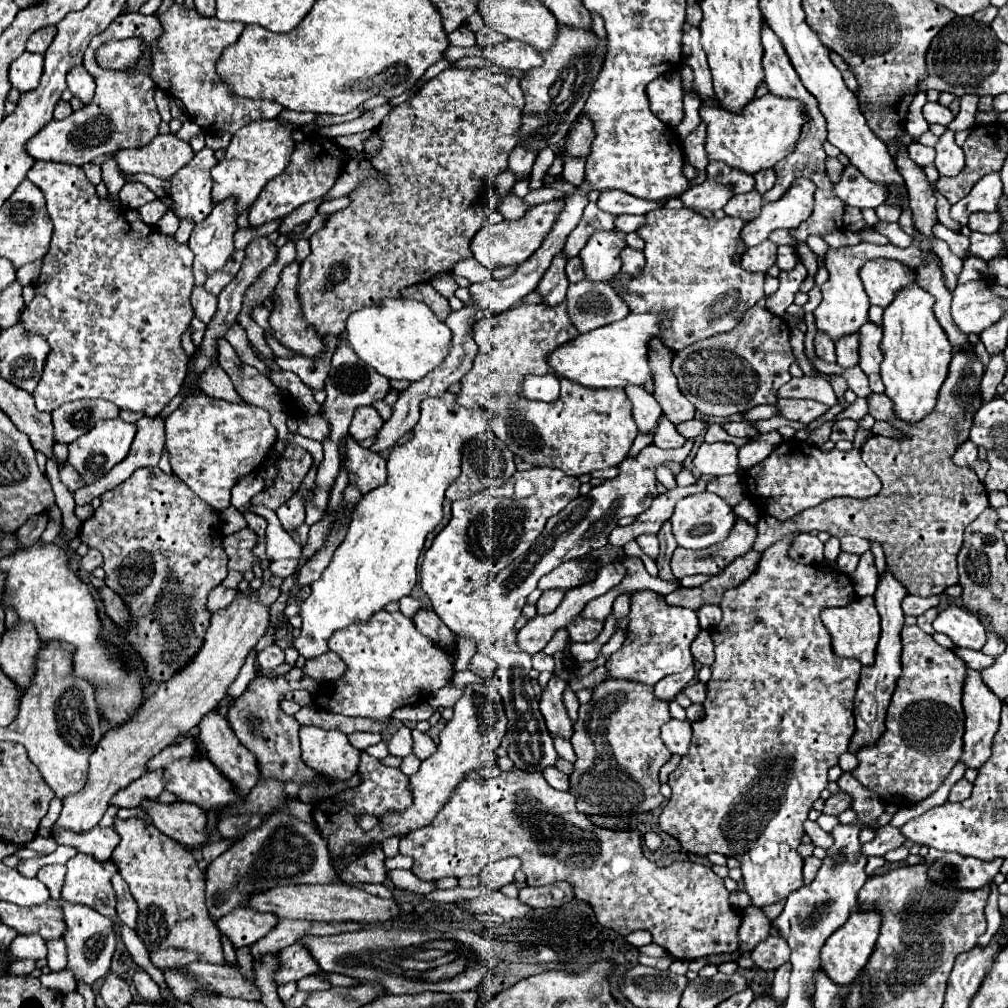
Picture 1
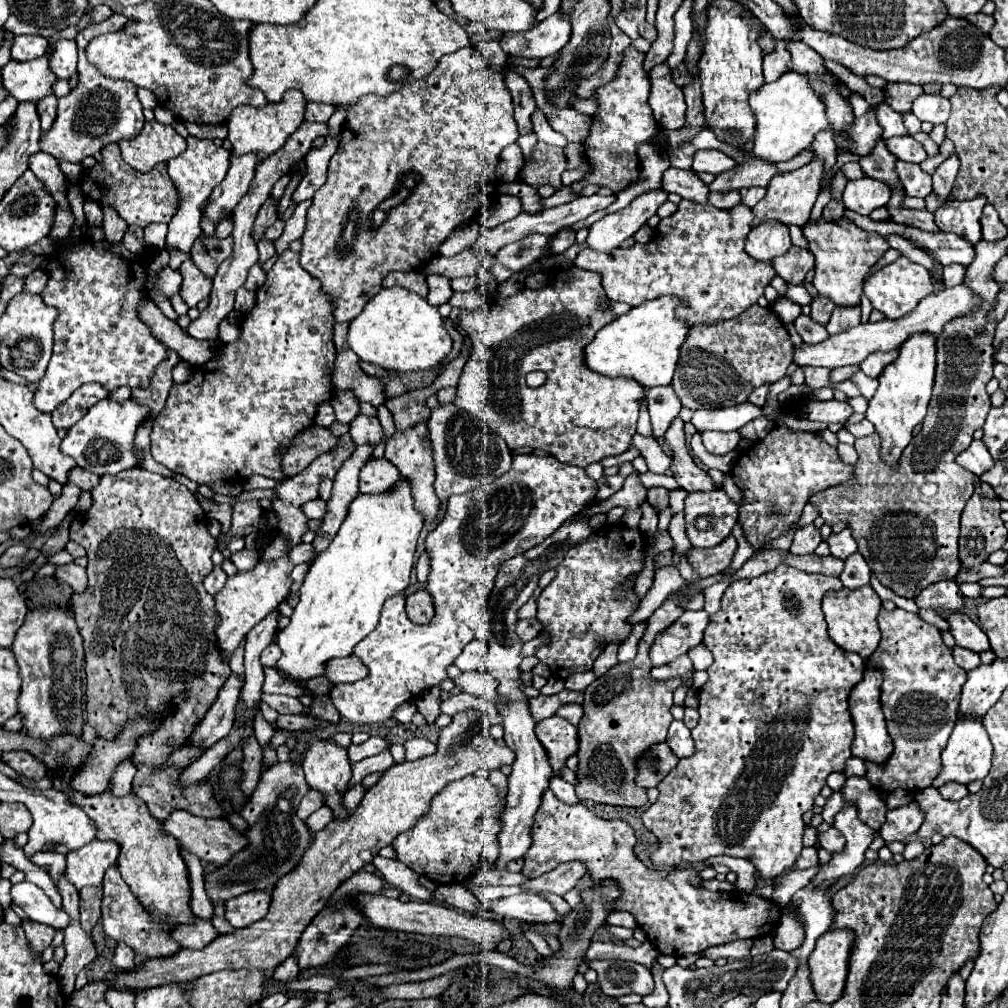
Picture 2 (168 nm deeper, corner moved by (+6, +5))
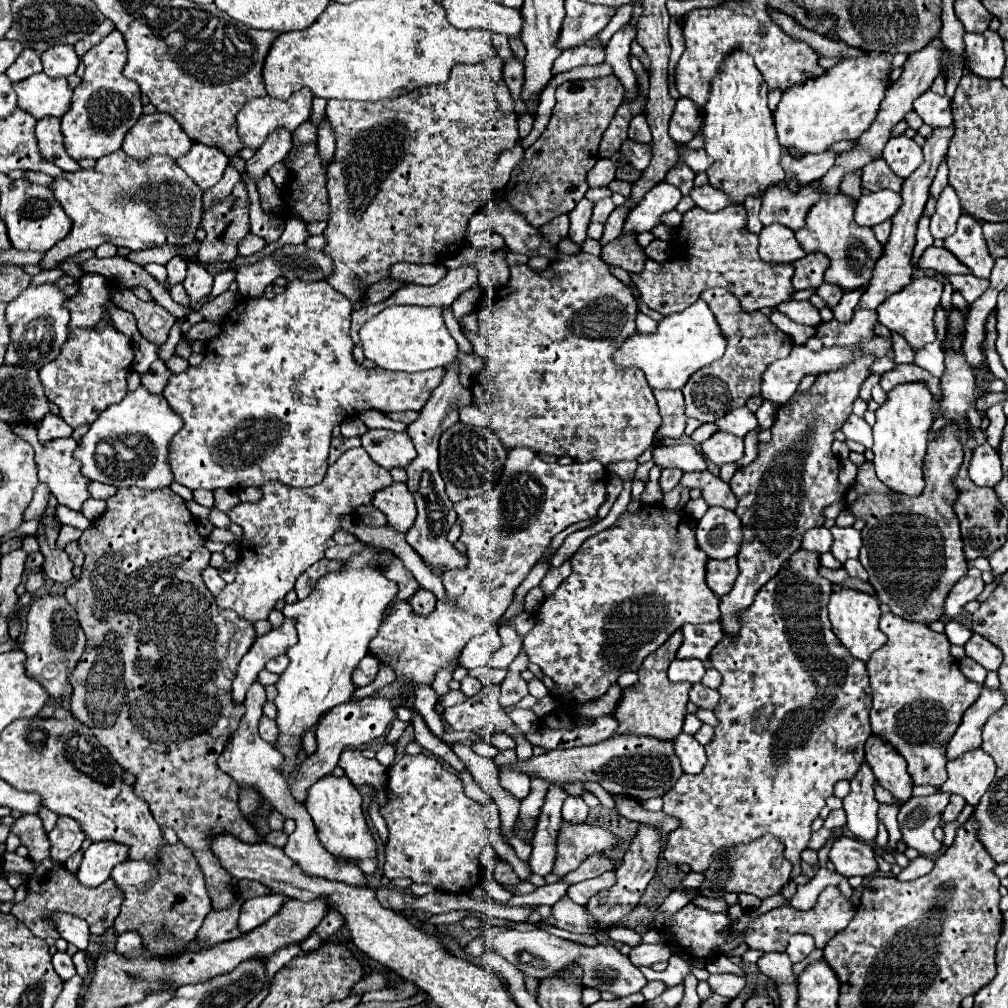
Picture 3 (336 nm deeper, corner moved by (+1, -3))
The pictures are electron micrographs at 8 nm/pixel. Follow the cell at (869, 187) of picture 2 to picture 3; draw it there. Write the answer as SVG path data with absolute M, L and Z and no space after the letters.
M879 190L859 198L855 208L855 222L859 226L877 226L891 220L901 208L901 194L893 190Z

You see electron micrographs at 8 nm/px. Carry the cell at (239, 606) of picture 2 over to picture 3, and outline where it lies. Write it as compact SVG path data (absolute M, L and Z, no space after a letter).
M351 448L347 452L343 452L335 464L331 464L327 468L327 474L323 478L323 482L311 486L311 488L293 488L293 486L285 486L285 484L277 484L277 482L269 482L261 486L261 500L257 502L239 502L237 506L233 506L227 516L233 524L241 526L243 530L243 540L239 544L239 562L237 562L237 576L231 584L227 584L221 594L215 598L219 608L229 608L233 612L237 612L241 618L249 620L249 622L257 622L261 618L267 618L269 612L275 608L275 602L285 598L285 594L289 590L293 590L297 576L301 576L309 566L313 566L315 562L319 562L325 554L327 548L327 540L341 528L339 518L341 516L355 516L355 510L363 504L371 504L373 496L391 486L393 478L391 474L381 468L379 464L375 464L365 448Z

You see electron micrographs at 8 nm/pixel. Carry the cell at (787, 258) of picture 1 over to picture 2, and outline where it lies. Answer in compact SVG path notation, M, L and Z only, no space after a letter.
M792 246L784 256L776 256L776 260L772 260L772 266L776 274L782 276L786 282L804 286L813 299L818 294L812 283L805 283L806 272L814 266L814 256L810 250Z

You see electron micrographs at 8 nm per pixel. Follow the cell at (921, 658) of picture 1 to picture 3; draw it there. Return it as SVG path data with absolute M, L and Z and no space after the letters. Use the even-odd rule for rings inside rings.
M893 612L883 614L879 626L887 642L875 650L867 662L873 690L873 734L889 742L907 760L915 786L931 784L939 788L947 776L945 746L961 724L963 712L981 696L983 686L967 680L959 670L957 660L949 654L951 644L945 634L937 634L925 624L901 620ZM915 704L923 708L921 712L915 708L913 714Z

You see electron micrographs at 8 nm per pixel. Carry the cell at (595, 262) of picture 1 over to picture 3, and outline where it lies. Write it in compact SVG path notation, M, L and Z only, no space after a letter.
M659 182L645 194L645 200L629 212L623 232L641 234L645 230L653 230L657 224L661 224L661 214L673 210L681 198L683 194L677 186L669 182Z

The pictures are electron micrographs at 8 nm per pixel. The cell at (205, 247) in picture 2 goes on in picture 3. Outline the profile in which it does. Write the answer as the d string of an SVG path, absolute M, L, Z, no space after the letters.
M237 182L233 192L221 200L215 202L209 210L203 212L201 220L203 230L207 232L207 238L199 246L199 260L201 262L217 262L217 260L235 260L237 258L237 244L243 240L243 236L249 234L249 196L243 182Z

